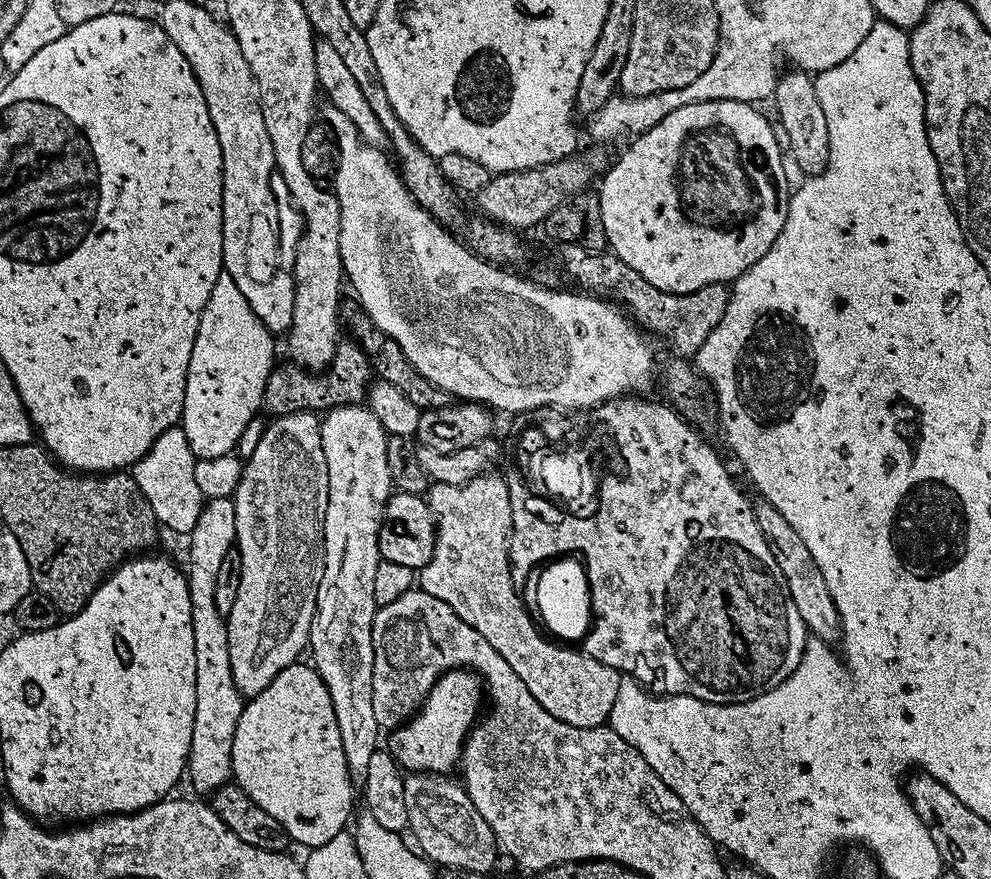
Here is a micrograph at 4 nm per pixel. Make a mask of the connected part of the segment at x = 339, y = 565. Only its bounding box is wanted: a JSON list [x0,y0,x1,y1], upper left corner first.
[308,404,393,785]

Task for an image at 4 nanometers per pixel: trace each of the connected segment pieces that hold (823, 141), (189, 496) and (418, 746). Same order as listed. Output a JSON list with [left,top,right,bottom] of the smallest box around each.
[[774,70,830,177],[130,426,206,533],[390,666,482,773]]

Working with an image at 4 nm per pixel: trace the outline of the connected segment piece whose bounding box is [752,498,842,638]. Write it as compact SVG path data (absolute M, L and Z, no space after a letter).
M757 499L752 509L758 530L762 530L769 546L772 547L778 570L782 570L782 578L786 582L794 606L798 606L798 614L805 629L816 638L839 637L842 629L834 598L826 586L826 578L822 578L822 570L818 570L818 562L814 562L814 554L810 554L810 549L807 548L806 542L802 542L798 530L794 530L794 526L790 526L790 522L786 522L786 518L782 518L782 514L778 514L778 510L768 500Z

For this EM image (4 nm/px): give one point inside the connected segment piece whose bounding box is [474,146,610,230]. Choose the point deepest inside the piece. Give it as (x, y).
(517, 200)

